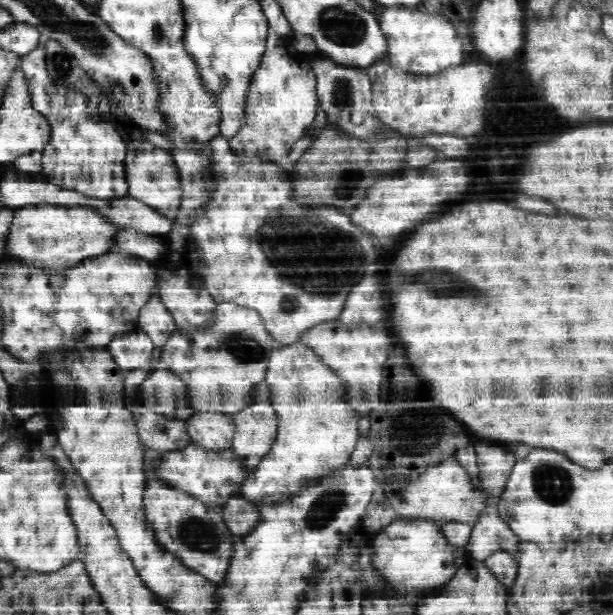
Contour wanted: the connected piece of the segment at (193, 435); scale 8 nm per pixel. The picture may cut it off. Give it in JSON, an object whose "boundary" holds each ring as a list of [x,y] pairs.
{"boundary":[[[197,412],[184,419],[192,442],[205,449],[228,449],[233,445],[234,416],[230,413]]]}

